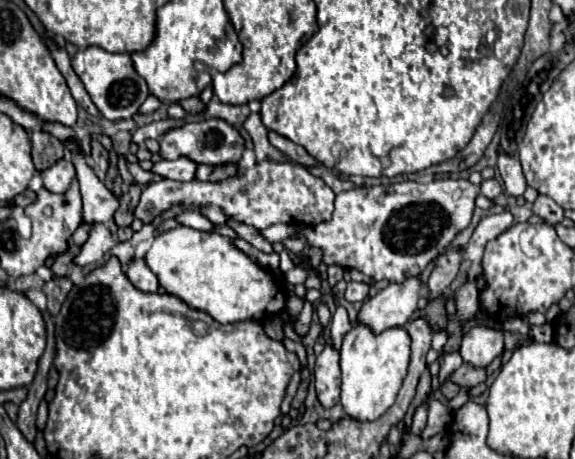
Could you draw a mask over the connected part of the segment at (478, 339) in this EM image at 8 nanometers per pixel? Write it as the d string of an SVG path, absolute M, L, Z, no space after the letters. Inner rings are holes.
M476 325L464 333L460 355L470 365L486 367L490 365L490 361L496 355L502 353L502 349L504 349L504 331L502 329Z

